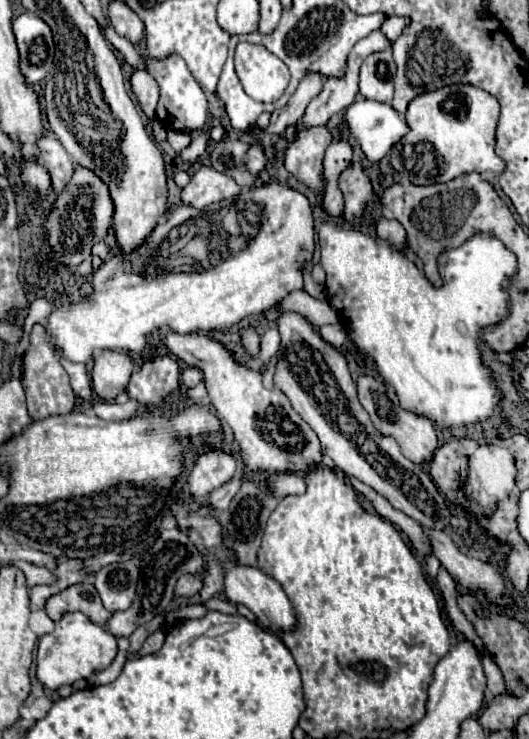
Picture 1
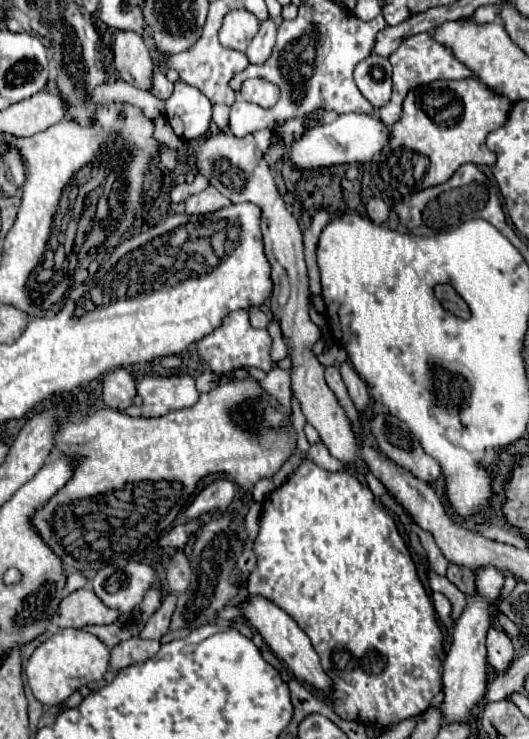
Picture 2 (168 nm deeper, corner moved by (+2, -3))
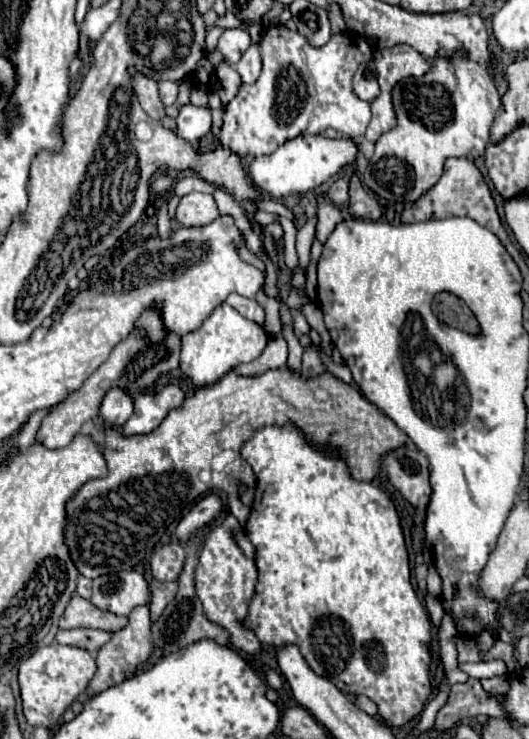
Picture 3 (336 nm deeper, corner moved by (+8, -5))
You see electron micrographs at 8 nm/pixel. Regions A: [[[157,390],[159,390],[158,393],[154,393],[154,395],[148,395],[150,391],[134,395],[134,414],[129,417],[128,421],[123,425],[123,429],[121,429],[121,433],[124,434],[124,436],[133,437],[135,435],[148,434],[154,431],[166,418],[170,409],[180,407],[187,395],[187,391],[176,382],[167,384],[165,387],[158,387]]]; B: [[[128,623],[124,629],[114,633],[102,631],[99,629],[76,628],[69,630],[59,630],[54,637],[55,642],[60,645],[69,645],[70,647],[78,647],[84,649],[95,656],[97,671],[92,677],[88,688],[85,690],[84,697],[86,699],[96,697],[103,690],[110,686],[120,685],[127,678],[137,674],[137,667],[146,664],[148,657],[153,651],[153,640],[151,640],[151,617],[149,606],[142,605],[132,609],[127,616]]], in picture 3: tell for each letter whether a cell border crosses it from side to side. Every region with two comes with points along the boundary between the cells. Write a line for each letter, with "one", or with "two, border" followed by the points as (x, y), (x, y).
A: one
B: two, border (111, 634), (103, 645), (95, 655)

